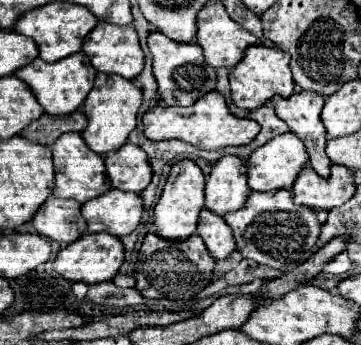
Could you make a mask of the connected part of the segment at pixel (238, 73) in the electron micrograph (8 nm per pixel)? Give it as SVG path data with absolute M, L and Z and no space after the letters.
M250 46L244 58L232 68L230 72L230 88L232 88L232 102L244 110L260 108L272 96L280 94L284 98L294 94L294 80L290 72L290 56L282 50L268 48L268 46Z

